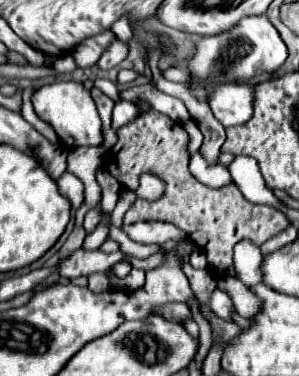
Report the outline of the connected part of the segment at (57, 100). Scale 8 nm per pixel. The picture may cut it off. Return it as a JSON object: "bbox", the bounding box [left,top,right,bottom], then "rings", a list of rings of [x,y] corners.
{"bbox":[33,82,101,148],"rings":[[[53,82],[53,84],[41,86],[33,94],[33,108],[43,120],[47,120],[55,128],[57,136],[61,138],[61,142],[67,148],[99,146],[101,144],[101,118],[99,118],[99,112],[95,110],[95,102],[91,98],[89,90],[85,90],[83,84]]]}

